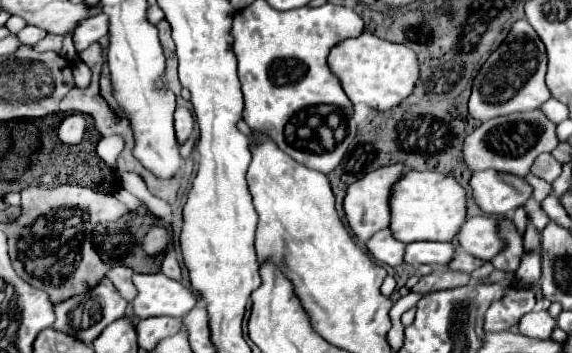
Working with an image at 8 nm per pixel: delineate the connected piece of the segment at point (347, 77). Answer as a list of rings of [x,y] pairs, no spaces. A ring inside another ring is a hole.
[[[370,32],[338,42],[328,54],[328,68],[340,80],[352,104],[366,104],[374,110],[390,110],[408,98],[418,78],[416,54],[410,48],[376,38]]]

